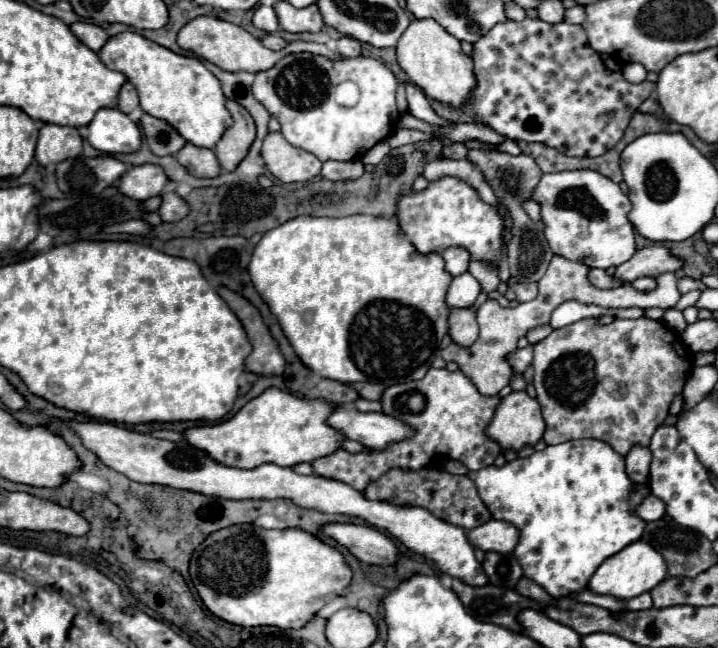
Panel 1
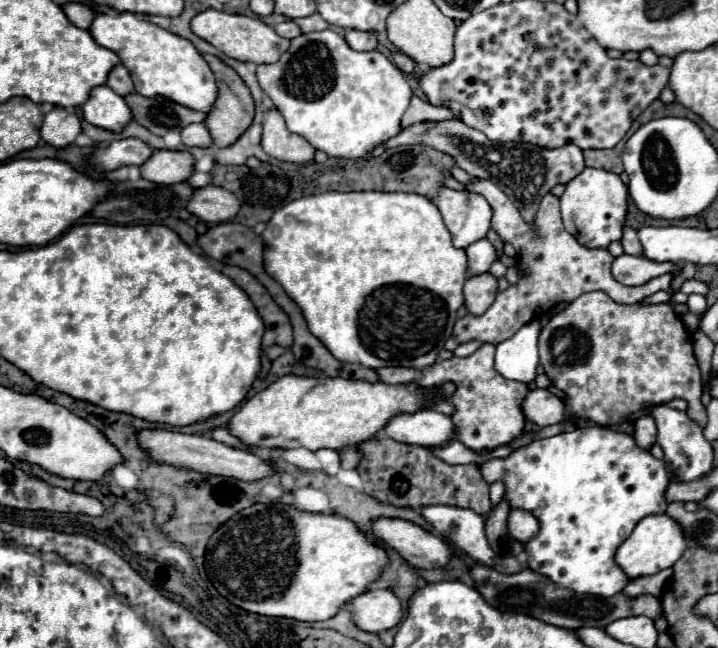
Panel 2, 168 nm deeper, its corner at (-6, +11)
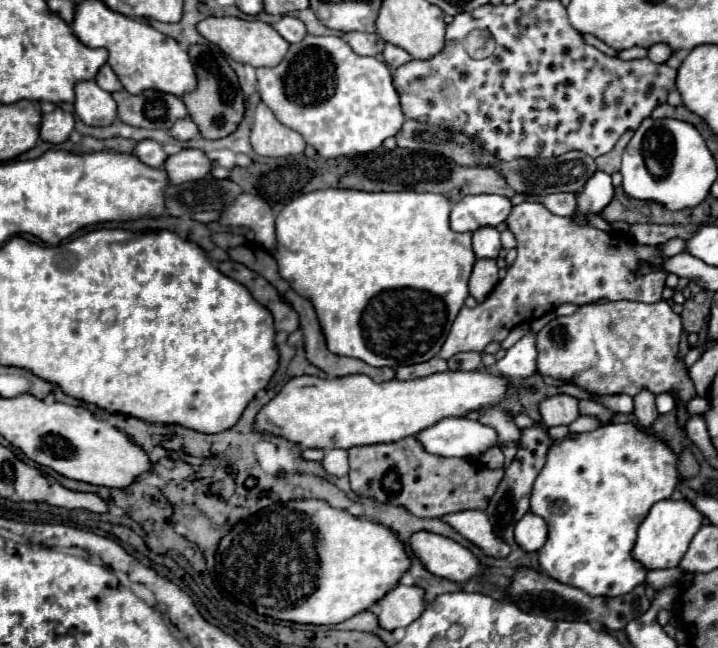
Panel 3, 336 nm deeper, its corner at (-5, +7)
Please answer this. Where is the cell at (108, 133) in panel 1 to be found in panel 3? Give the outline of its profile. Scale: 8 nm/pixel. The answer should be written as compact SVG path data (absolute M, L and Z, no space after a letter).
M96 81L76 83L76 115L86 125L112 125L118 119L118 107L110 93L100 89Z

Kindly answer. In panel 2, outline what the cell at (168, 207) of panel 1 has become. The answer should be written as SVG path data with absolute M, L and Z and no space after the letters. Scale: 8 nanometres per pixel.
M207 185L203 189L197 189L187 209L207 223L221 223L235 219L241 209L241 203L231 191L223 187Z

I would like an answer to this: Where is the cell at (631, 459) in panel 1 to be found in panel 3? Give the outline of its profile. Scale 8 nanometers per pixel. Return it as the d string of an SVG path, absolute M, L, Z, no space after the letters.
M640 391L634 397L634 415L636 415L640 427L644 427L644 429L652 427L652 423L658 417L658 411L654 405L654 395L650 391Z

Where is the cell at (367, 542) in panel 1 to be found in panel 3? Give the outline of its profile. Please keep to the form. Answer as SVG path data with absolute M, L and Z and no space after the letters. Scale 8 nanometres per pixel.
M418 531L410 535L410 549L436 577L462 583L478 575L478 559L466 547L448 537Z

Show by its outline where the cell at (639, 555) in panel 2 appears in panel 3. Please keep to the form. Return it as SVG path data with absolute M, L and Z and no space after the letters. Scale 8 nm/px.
M686 499L658 501L650 509L650 513L642 521L642 525L638 527L638 537L636 537L636 543L632 549L632 557L636 561L640 561L646 569L676 567L682 561L682 557L686 555L690 541L700 527L702 527L702 513L698 513L694 509L694 505L690 505Z

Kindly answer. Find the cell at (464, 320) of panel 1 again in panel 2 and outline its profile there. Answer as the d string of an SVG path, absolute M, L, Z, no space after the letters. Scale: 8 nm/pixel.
M491 273L473 275L465 281L465 305L469 313L485 313L497 297L497 279Z

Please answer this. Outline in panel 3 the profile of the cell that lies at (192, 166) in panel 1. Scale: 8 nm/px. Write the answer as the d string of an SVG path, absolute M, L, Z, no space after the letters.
M180 119L170 129L170 135L178 141L190 141L198 135L198 125L194 125L194 121L190 121L190 119Z

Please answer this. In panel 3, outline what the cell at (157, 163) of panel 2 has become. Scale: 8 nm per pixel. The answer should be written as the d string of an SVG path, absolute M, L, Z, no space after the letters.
M182 149L166 159L164 171L168 173L170 185L198 181L210 173L210 159L198 149Z

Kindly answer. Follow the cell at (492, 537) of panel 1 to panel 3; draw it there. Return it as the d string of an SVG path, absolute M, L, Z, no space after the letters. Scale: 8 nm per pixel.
M526 513L514 529L516 543L528 553L538 551L546 543L546 533L546 521L534 513Z

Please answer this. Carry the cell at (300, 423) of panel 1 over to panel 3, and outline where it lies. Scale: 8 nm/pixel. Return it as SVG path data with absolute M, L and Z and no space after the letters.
M444 371L434 373L414 381L386 381L374 383L366 375L346 375L336 379L322 379L312 375L302 375L290 379L280 393L276 393L254 417L252 429L256 433L270 433L276 437L284 437L290 443L296 443L304 449L350 449L356 445L372 445L372 443L392 443L400 441L408 435L416 435L422 429L438 423L446 417L462 417L468 411L480 411L484 407L496 405L506 393L508 381L498 373L484 371Z

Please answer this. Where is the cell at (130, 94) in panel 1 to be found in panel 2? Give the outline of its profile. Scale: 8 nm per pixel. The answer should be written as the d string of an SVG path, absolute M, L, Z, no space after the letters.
M121 63L111 69L111 73L109 73L105 85L111 87L111 89L113 89L117 95L121 95L121 97L125 97L127 93L133 93L133 91L135 91L135 89L133 89L131 75L127 73L127 69L125 69Z

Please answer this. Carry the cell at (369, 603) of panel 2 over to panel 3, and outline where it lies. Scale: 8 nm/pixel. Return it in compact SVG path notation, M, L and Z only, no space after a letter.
M398 585L376 601L372 611L376 613L380 627L386 631L408 627L424 611L424 591L420 587Z

